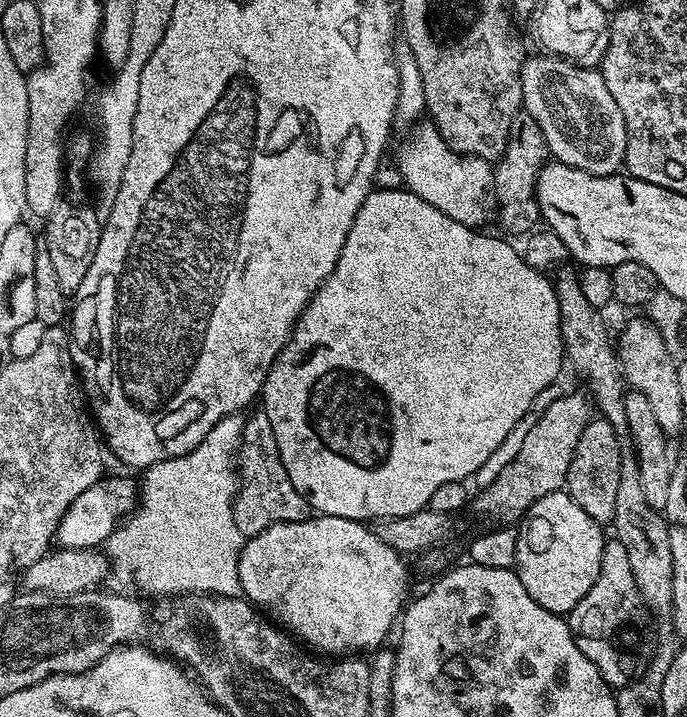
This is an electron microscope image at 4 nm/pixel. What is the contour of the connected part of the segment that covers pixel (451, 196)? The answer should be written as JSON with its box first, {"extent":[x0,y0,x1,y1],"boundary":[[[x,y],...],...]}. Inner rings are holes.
{"extent":[394,122,493,230],"boundary":[[[417,122],[407,129],[408,137],[400,144],[394,163],[404,179],[403,187],[422,202],[430,202],[434,210],[442,210],[454,222],[462,222],[476,230],[490,216],[493,165],[477,156],[455,152],[442,138],[435,124]]]}

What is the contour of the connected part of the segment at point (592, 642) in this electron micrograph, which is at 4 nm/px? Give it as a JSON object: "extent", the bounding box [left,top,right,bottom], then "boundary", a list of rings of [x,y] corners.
{"extent":[566,538,654,689],"boundary":[[[612,538],[605,543],[602,566],[598,570],[598,578],[594,578],[594,586],[586,590],[586,598],[567,613],[566,619],[578,650],[598,666],[598,674],[602,674],[613,689],[626,687],[644,671],[654,651],[650,613],[634,582],[634,570],[630,570],[626,546],[622,546],[620,540]]]}

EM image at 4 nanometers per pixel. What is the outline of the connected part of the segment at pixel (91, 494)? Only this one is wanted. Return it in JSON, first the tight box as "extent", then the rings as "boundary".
{"extent":[55,475,138,549],"boundary":[[[105,475],[90,490],[82,490],[74,502],[62,514],[62,522],[56,527],[55,543],[63,548],[99,549],[109,534],[119,528],[122,521],[133,515],[138,508],[138,484],[128,476]]]}

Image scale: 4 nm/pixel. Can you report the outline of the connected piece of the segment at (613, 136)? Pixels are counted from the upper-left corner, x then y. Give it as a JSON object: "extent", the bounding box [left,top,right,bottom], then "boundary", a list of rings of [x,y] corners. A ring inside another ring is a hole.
{"extent":[520,55,626,174],"boundary":[[[529,55],[520,71],[524,99],[522,108],[530,114],[530,118],[534,118],[534,122],[538,122],[538,126],[542,126],[549,153],[561,164],[569,164],[593,174],[619,173],[624,168],[626,154],[626,118],[622,118],[622,110],[618,110],[618,102],[614,102],[614,94],[610,94],[599,71],[562,56],[539,55]]]}

